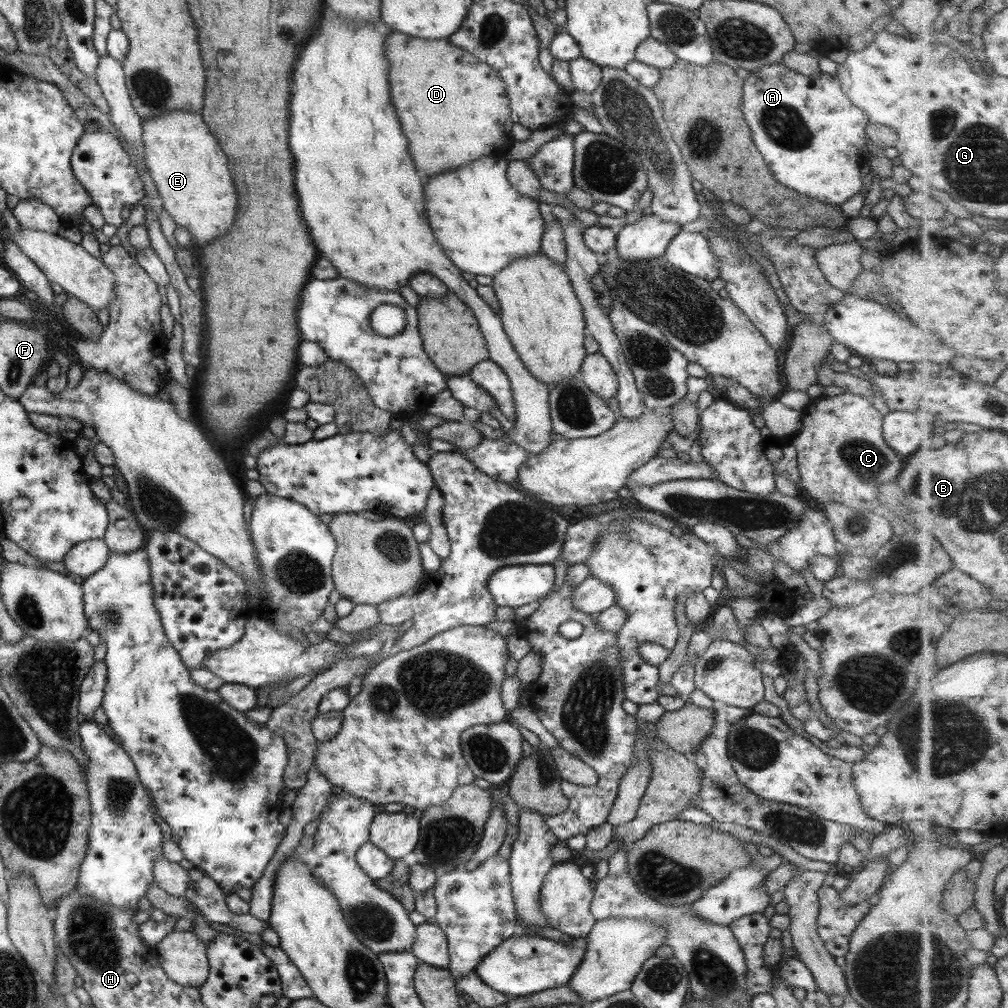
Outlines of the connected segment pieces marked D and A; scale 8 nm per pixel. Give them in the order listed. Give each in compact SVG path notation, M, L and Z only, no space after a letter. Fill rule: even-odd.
M401 32L389 33L382 48L389 62L387 82L391 104L399 118L401 132L409 140L409 154L415 162L415 170L423 180L469 164L481 156L507 152L511 143L511 126L514 123L510 118L509 98L505 92L505 82L501 82L487 64L470 53L453 47L445 39L427 41Z
M780 63L765 64L749 71L742 84L741 104L743 119L751 131L751 140L773 178L789 190L828 205L841 205L860 192L861 164L859 150L865 148L864 132L867 116L841 90L835 76L819 72L819 76L803 76Z

